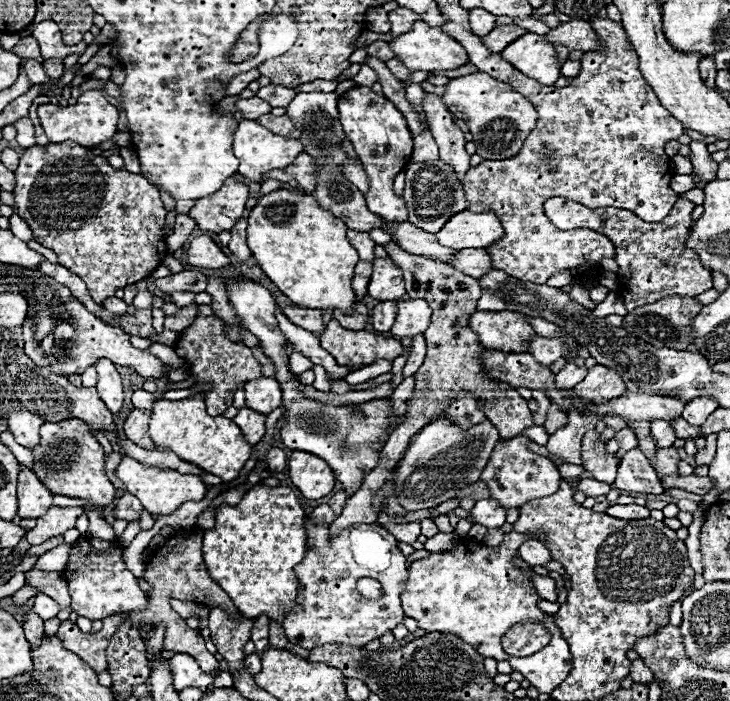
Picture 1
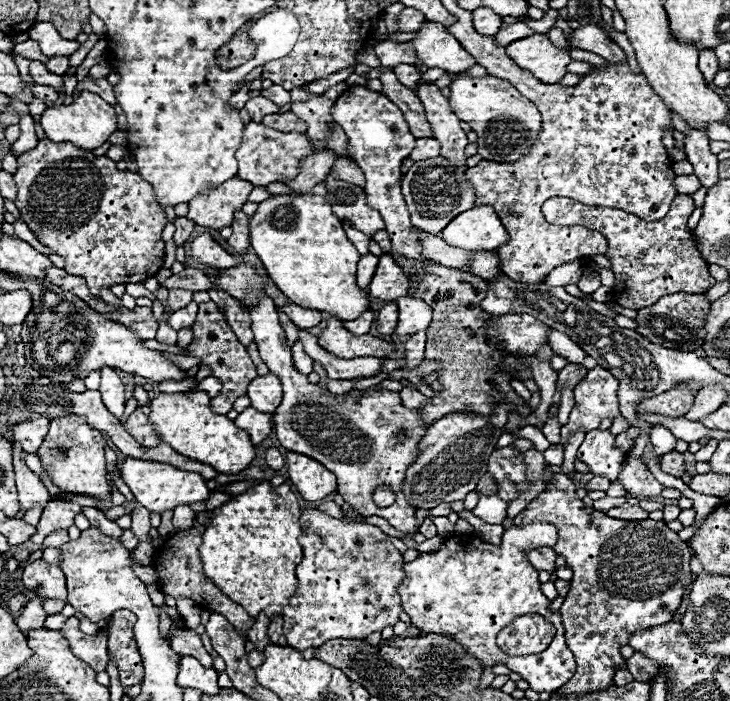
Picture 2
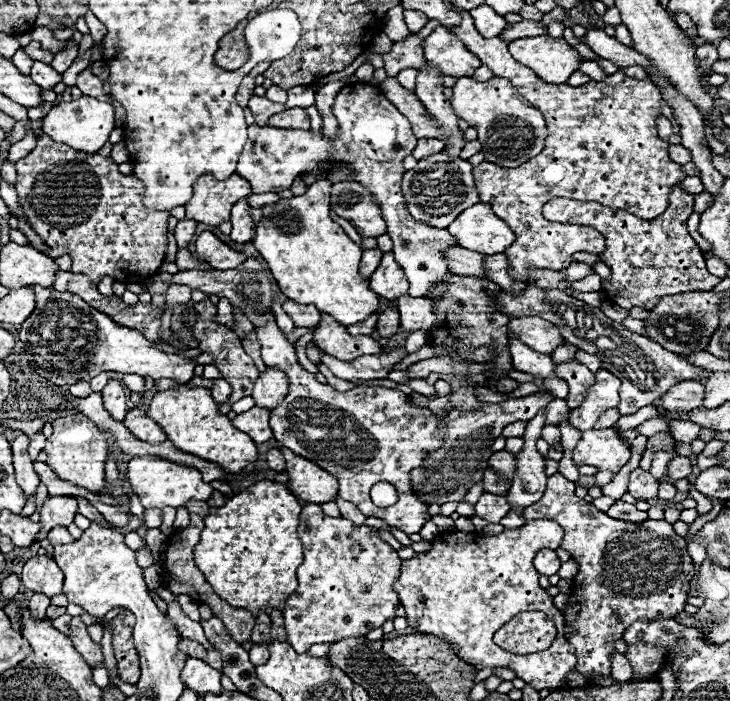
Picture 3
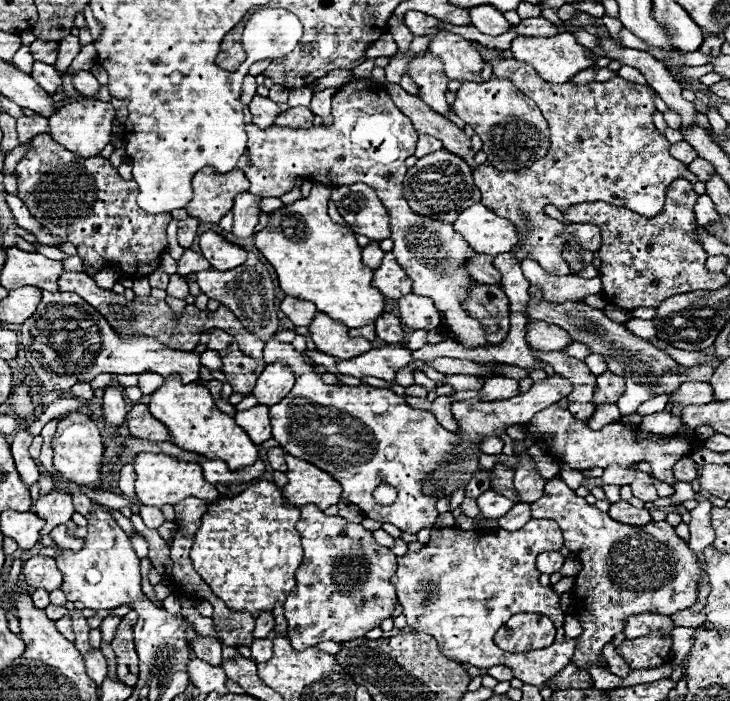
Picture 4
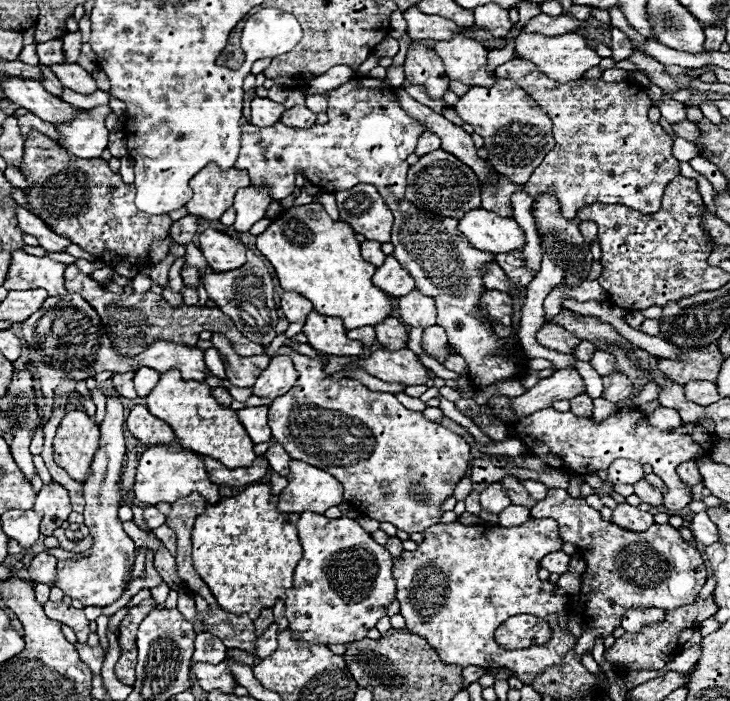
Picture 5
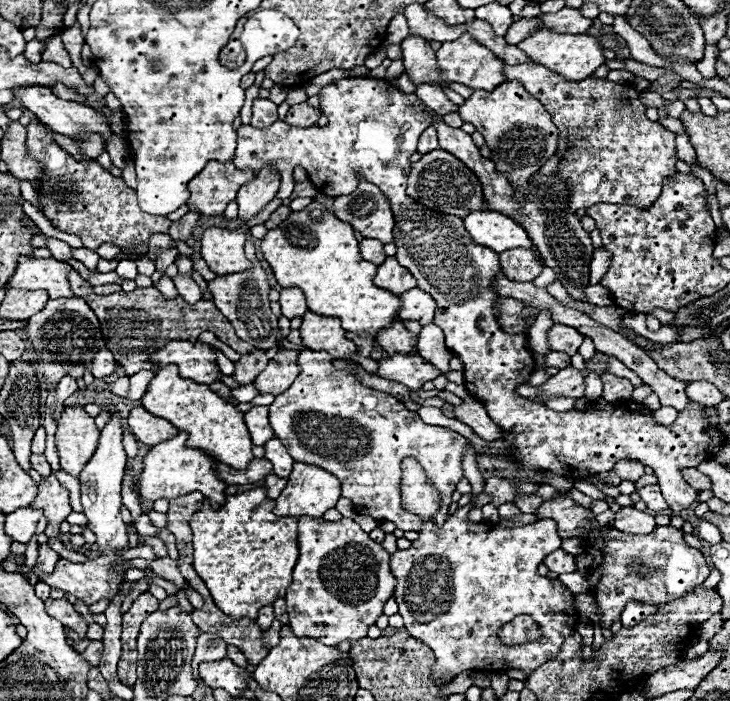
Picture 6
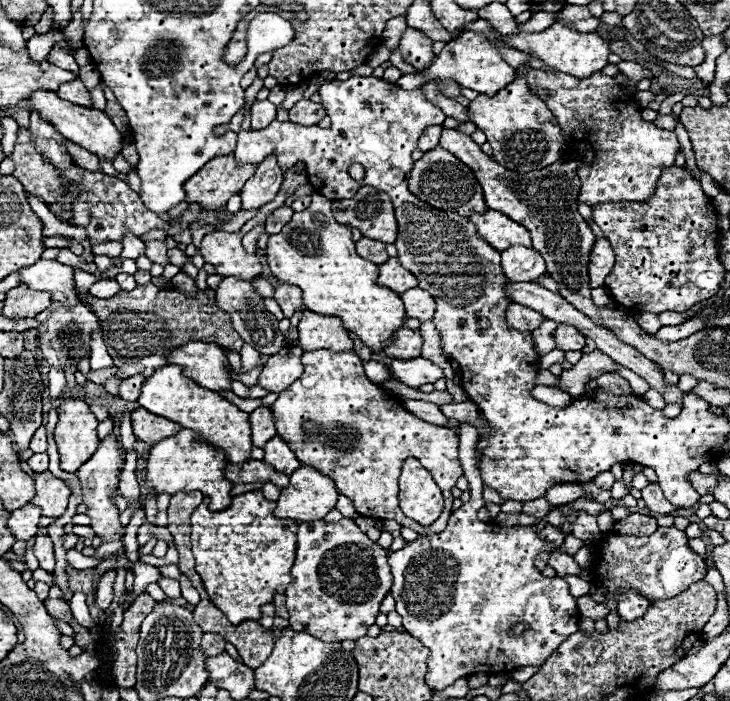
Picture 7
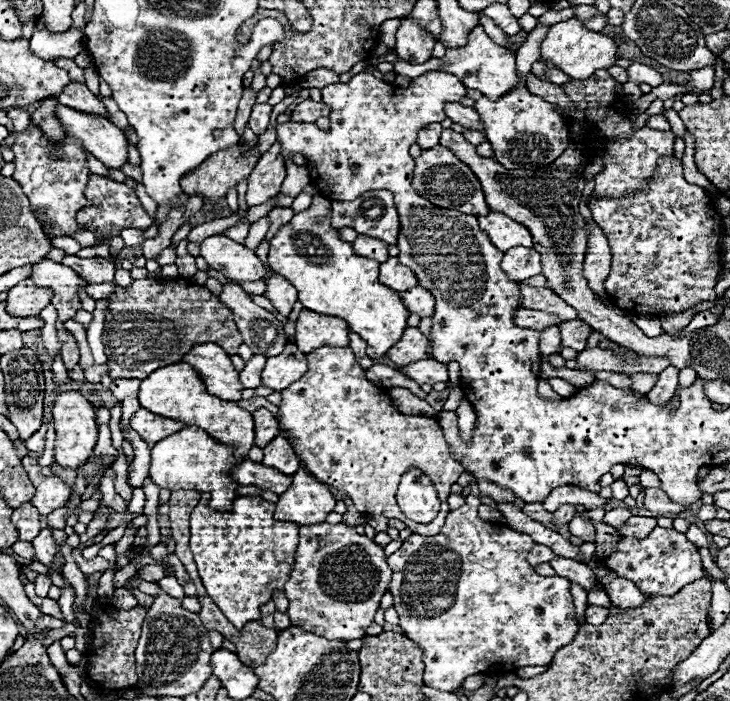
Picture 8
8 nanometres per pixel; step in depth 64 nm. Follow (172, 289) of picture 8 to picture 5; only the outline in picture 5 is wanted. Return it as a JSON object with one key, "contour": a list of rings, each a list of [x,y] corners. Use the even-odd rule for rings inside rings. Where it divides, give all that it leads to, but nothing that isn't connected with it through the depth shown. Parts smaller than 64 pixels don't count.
{"contour":[[[76,266],[66,268],[66,272],[64,272],[64,288],[68,292],[80,294],[100,314],[102,322],[108,328],[108,336],[112,336],[112,338],[128,338],[128,340],[114,340],[114,344],[118,348],[122,348],[122,352],[126,352],[126,354],[136,354],[144,344],[150,344],[152,340],[168,340],[168,342],[176,342],[176,344],[184,344],[188,348],[194,348],[196,342],[198,342],[200,332],[204,332],[204,330],[226,334],[240,356],[256,356],[256,354],[266,352],[266,348],[262,344],[254,344],[246,336],[242,336],[238,332],[236,324],[232,322],[232,318],[224,316],[224,312],[220,312],[220,308],[186,306],[186,304],[182,304],[178,308],[172,308],[162,296],[158,296],[154,292],[146,292],[146,294],[138,294],[138,292],[134,292],[134,294],[124,294],[124,292],[114,294],[114,292],[104,290],[90,276],[82,274]]]}

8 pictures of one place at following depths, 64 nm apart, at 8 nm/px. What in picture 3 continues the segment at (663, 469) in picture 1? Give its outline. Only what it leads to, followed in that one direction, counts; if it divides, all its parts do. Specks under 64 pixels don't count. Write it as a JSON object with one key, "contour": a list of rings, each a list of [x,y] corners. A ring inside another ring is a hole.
{"contour":[[[674,456],[668,462],[668,476],[674,478],[674,480],[688,478],[690,472],[692,472],[692,466],[690,466],[690,460],[686,456]]]}

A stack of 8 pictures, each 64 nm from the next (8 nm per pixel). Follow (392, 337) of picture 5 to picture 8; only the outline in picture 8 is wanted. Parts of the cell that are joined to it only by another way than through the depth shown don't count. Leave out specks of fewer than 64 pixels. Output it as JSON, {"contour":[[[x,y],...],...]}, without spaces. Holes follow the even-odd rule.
{"contour":[[[406,328],[402,338],[386,352],[386,356],[398,366],[406,366],[410,362],[428,358],[426,348],[428,348],[426,336],[418,328]]]}

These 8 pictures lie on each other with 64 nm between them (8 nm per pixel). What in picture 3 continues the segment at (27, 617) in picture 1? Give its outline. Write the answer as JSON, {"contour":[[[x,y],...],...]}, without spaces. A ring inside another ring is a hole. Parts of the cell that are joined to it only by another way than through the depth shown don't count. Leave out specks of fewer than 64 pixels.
{"contour":[[[34,594],[28,600],[28,612],[30,612],[32,618],[38,618],[38,620],[46,618],[46,608],[48,606],[50,606],[50,598],[44,596],[44,594]]]}

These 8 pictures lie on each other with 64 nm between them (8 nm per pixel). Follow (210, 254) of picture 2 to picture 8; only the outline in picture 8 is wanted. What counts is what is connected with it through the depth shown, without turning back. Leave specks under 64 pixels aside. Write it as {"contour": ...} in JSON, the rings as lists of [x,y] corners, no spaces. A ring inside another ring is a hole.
{"contour":[[[224,234],[208,236],[200,244],[200,256],[206,258],[208,266],[224,274],[228,280],[232,278],[248,278],[258,280],[266,276],[264,264],[258,260],[254,250],[230,240]]]}

